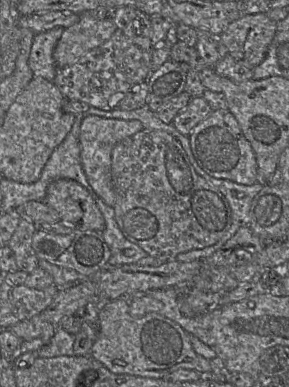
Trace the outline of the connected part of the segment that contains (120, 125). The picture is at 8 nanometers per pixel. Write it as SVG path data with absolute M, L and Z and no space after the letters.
M89 115L83 119L80 127L81 161L89 185L93 191L109 206L114 207L115 191L112 180L112 150L117 143L143 130L138 120L124 120Z

